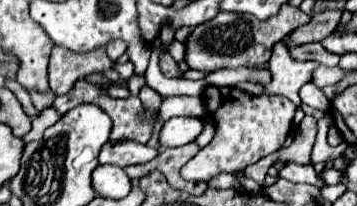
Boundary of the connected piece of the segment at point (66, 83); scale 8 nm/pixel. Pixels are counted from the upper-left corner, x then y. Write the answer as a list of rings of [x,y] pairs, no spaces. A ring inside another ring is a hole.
[[[54,47],[50,55],[50,65],[48,65],[48,83],[56,95],[64,95],[74,87],[74,83],[80,77],[108,71],[112,67],[114,63],[104,49],[76,55],[72,51],[64,51],[64,47]]]

